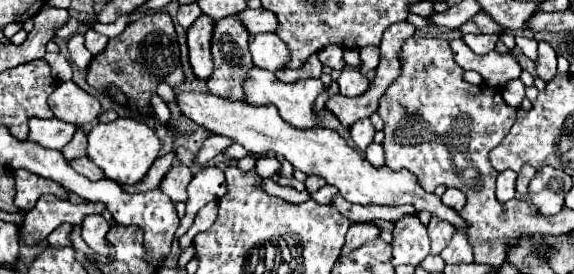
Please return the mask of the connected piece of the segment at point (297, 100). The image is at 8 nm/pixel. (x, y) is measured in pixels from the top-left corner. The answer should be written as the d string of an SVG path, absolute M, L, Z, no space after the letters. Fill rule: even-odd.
M252 67L252 69L248 69L242 87L244 87L246 101L256 103L256 105L270 105L270 103L276 105L280 117L286 123L300 127L300 129L310 129L310 127L318 125L318 115L312 111L312 103L324 91L324 85L320 79L306 79L306 81L298 81L298 83L282 83L274 77L274 73Z

